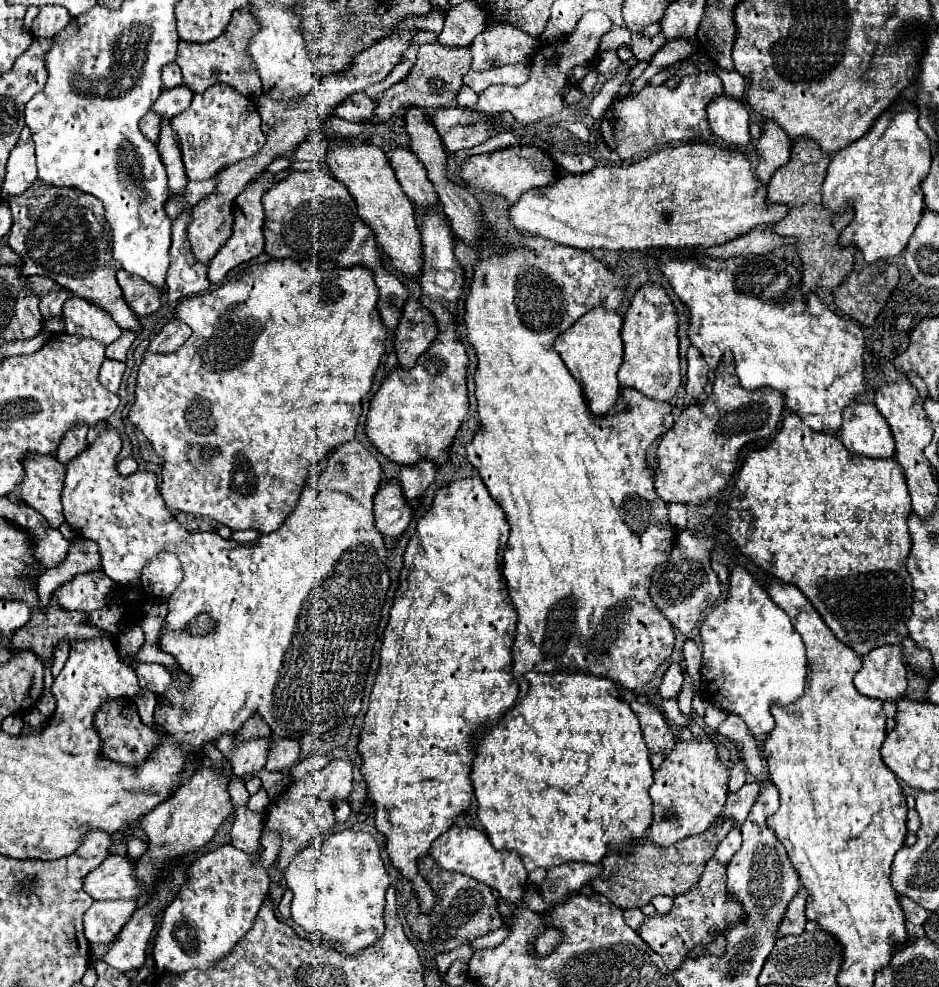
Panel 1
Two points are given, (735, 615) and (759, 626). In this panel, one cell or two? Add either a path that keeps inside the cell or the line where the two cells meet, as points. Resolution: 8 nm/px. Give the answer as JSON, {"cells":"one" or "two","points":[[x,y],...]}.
{"cells":"one","points":[[734,617]]}

